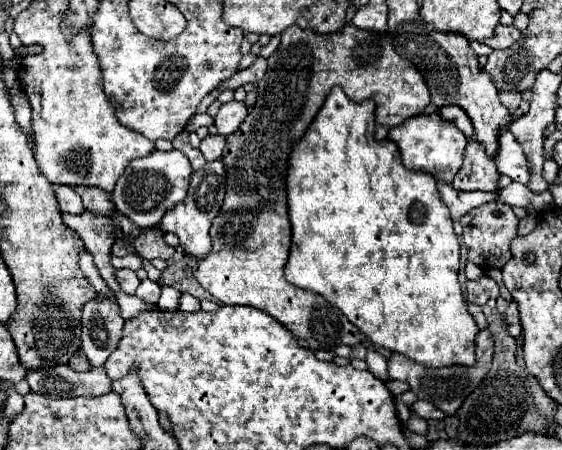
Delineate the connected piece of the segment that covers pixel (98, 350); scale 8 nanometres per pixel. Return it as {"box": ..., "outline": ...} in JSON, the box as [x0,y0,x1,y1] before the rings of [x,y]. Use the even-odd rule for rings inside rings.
{"box":[83,296,123,366],"outline":[[[99,296],[83,308],[83,344],[91,366],[103,366],[105,360],[117,350],[121,340],[123,320],[115,308],[115,296],[99,300]]]}

